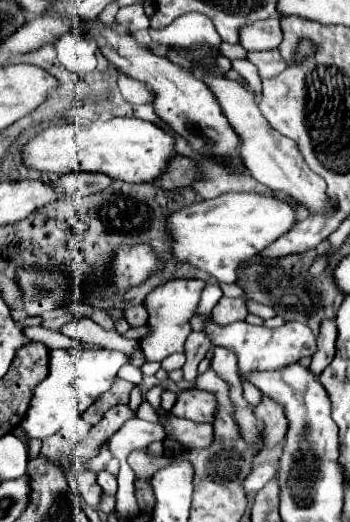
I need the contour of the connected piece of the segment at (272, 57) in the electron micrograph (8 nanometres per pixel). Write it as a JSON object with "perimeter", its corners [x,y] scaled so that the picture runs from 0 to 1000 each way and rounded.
{"perimeter":[[[797,96],[769,100],[706,100],[706,115],[740,130],[746,149],[786,149],[791,138],[814,134],[814,115],[803,111]]]}

